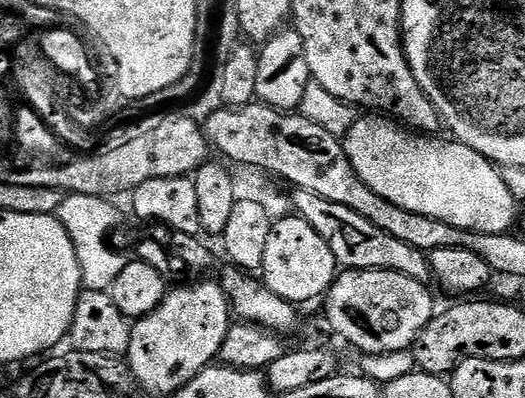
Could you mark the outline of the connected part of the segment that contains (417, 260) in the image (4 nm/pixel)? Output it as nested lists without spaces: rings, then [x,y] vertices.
[[[295,190],[294,207],[297,218],[308,221],[324,241],[328,241],[328,249],[336,257],[343,268],[356,271],[395,271],[404,277],[412,277],[416,281],[429,284],[432,279],[430,260],[427,252],[407,245],[404,241],[392,237],[392,233],[384,233],[384,229],[376,229],[372,221],[360,217],[348,205],[336,205],[336,201],[328,201],[311,191]]]

